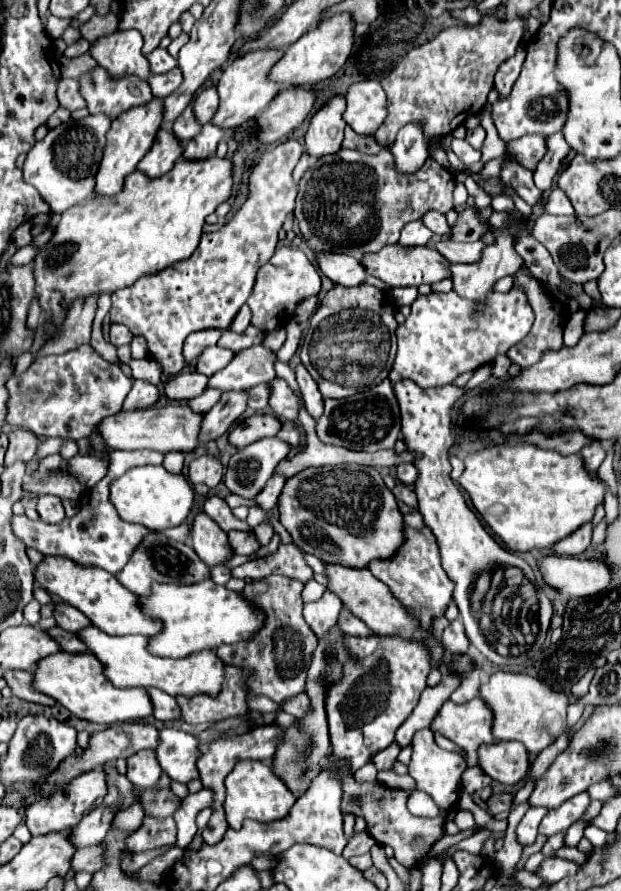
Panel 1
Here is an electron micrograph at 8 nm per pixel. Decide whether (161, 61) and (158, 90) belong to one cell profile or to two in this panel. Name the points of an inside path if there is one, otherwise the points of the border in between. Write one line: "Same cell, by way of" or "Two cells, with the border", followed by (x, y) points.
Two cells, with the border (150, 73), (156, 75), (166, 74), (167, 72), (170, 72), (173, 68), (175, 68), (175, 66), (178, 65)

